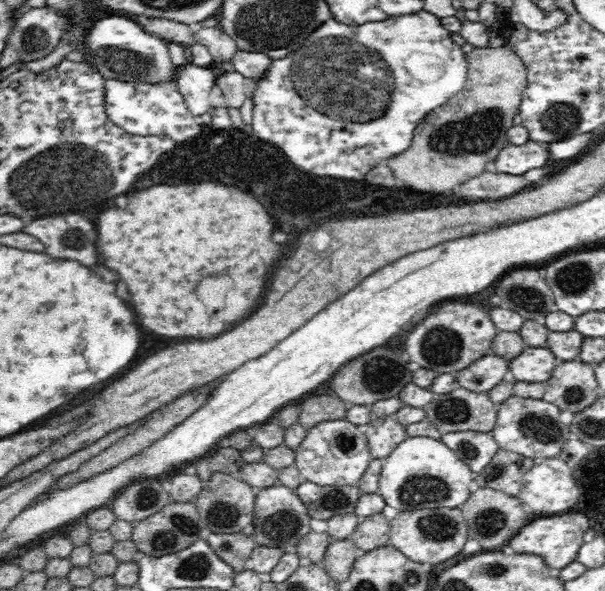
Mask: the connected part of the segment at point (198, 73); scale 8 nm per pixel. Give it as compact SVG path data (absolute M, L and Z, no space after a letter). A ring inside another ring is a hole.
M191 64L177 67L177 85L184 97L189 111L196 117L209 112L210 92L215 85L216 76L208 67Z

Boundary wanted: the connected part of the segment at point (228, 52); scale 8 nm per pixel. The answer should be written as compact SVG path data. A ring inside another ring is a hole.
M194 27L195 35L193 39L196 44L201 44L208 50L208 54L220 62L234 64L234 55L238 52L236 41L230 35L224 33L219 27Z

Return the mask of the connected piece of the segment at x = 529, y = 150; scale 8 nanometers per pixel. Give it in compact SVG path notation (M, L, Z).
M533 140L523 145L508 144L496 158L496 170L504 174L524 175L533 168L542 168L548 162L548 151Z

